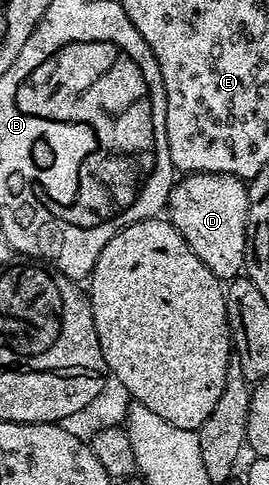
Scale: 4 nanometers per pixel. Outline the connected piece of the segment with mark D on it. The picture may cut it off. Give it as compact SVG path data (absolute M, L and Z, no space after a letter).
M183 174L169 192L166 217L173 224L173 228L177 228L177 232L181 232L181 236L185 236L185 244L189 244L189 248L193 248L193 252L202 260L205 268L209 268L209 272L213 272L215 277L220 280L240 277L247 260L247 187L248 183L244 179L234 178L232 174Z

